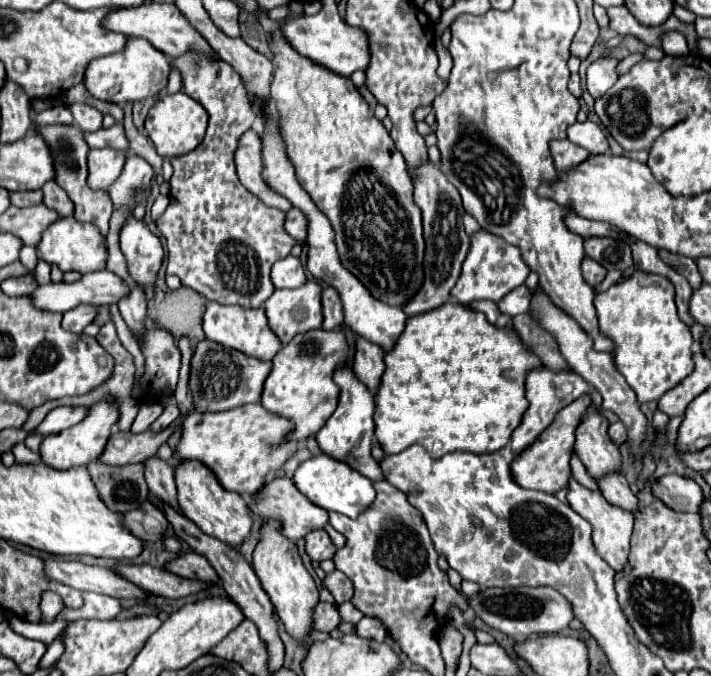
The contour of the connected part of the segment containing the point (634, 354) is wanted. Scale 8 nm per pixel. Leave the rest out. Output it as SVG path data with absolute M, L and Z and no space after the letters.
M635 270L633 276L623 278L623 280L619 280L615 286L611 286L607 292L597 294L597 296L595 296L595 308L597 308L597 316L599 316L599 332L603 332L603 336L611 338L613 344L615 344L615 348L613 348L613 362L615 362L615 368L625 376L627 384L635 390L637 402L639 402L639 404L645 404L645 402L651 402L651 400L659 400L665 392L669 392L671 388L675 388L683 378L687 378L687 376L691 374L691 370L693 370L693 360L691 360L691 344L693 344L693 336L691 336L691 332L689 332L689 326L687 326L685 322L681 322L679 316L677 316L675 288L673 288L671 282L667 282L667 278L663 278L663 276L659 276L659 274L645 274L645 272L641 272L641 270Z

